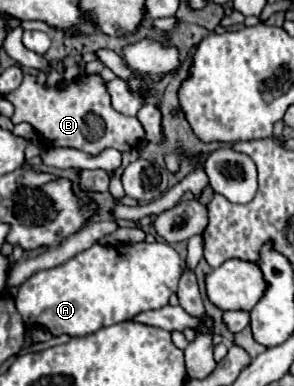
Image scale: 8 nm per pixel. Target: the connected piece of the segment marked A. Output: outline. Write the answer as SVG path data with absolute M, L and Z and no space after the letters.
M164 241L134 245L92 245L60 267L38 271L16 295L16 309L28 327L44 327L52 335L90 335L102 327L128 321L140 311L168 305L182 275L180 255Z

